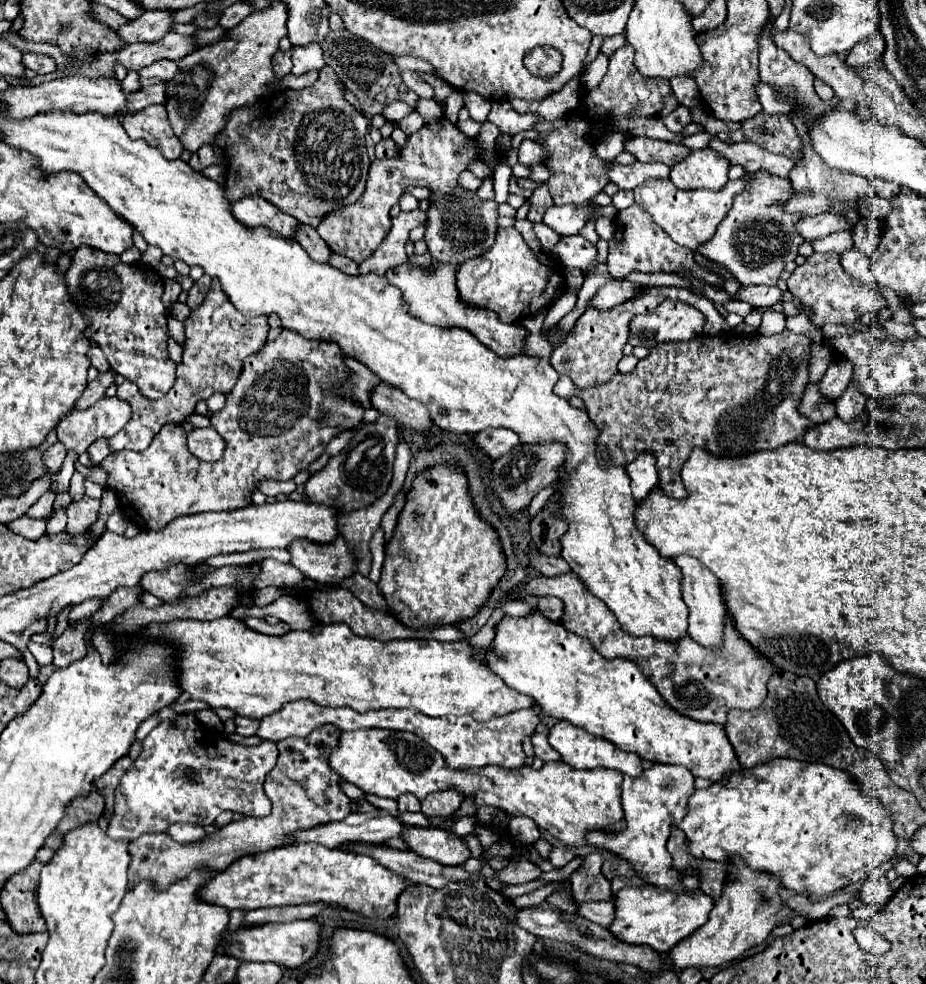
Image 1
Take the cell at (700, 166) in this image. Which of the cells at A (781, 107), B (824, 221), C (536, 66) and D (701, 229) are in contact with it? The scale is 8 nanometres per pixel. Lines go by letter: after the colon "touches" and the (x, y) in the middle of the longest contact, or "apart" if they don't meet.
A: apart
B: apart
C: apart
D: touches (696, 189)

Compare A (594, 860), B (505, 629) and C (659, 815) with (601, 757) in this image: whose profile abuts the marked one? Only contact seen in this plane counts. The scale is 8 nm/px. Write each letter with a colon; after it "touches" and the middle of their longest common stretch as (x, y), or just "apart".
A: apart
B: touches (600, 737)
C: touches (631, 776)

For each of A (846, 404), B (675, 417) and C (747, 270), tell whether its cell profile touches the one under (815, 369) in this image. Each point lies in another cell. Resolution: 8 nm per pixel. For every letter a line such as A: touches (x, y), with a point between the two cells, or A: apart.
A: apart
B: touches (809, 362)
C: apart

